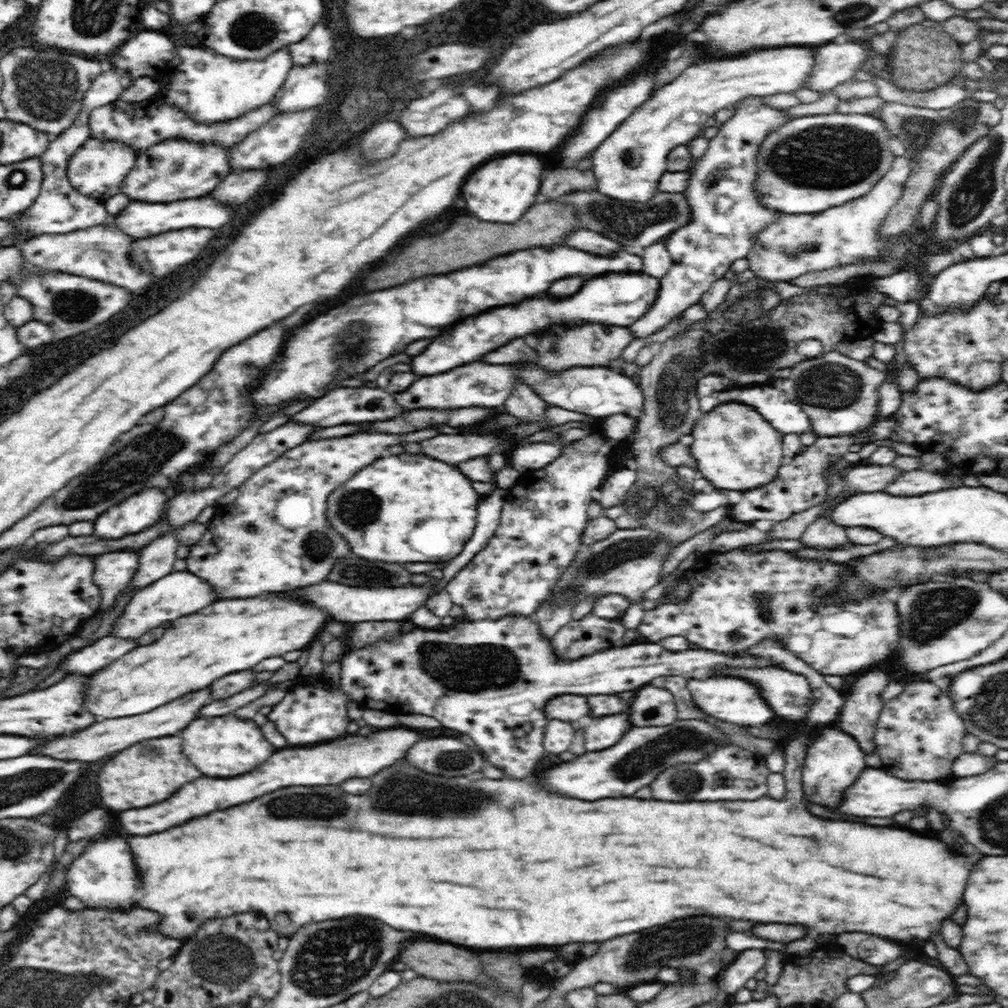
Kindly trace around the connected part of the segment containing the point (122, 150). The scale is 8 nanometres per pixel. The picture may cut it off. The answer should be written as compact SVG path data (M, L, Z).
M90 137L71 157L67 168L67 176L72 187L81 194L92 196L96 200L108 200L122 190L122 180L130 172L136 162L136 152L129 144L119 143L117 140L100 140Z

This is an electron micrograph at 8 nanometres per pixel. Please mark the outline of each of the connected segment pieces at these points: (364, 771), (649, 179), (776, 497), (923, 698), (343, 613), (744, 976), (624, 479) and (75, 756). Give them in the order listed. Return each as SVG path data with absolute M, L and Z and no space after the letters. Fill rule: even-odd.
M392 728L392 730L380 730L370 736L346 736L332 739L330 744L320 744L314 748L290 748L280 750L266 764L258 766L256 770L236 776L236 778L198 778L190 784L184 784L170 800L164 800L160 804L152 804L148 808L134 808L128 812L118 814L120 828L128 834L136 836L148 836L156 832L164 832L172 826L184 824L192 818L204 816L214 810L224 810L242 802L250 802L258 796L270 794L280 788L288 786L328 786L328 784L340 784L348 778L364 778L380 772L382 768L394 764L398 756L404 756L406 750L410 750L420 738L416 730L406 728Z
M788 46L788 48L774 48L750 54L738 60L712 60L706 64L690 66L680 76L668 84L657 88L652 96L636 112L629 116L618 128L607 136L591 153L592 168L597 181L597 191L609 198L625 201L650 200L660 193L660 178L668 172L667 162L669 153L674 147L689 144L692 138L706 127L706 120L722 108L731 108L739 100L749 96L768 96L778 92L794 92L808 80L812 72L812 58L814 49L806 46Z
M836 436L818 438L814 445L808 446L796 455L790 464L784 464L778 470L776 480L766 484L766 488L754 488L754 492L744 492L738 504L728 507L730 508L728 516L742 523L754 523L757 520L774 520L777 523L808 510L810 507L822 505L826 498L824 470L826 466L830 466L832 460L842 461L841 458L846 452L848 452L846 440L836 438Z
M907 681L898 695L885 702L874 735L881 768L903 780L938 780L950 772L954 760L964 753L964 721L954 712L952 700L932 682Z
M322 582L316 586L306 588L306 596L318 604L318 608L326 608L330 616L342 622L364 621L398 621L408 618L412 612L416 612L420 606L426 604L430 592L434 588L430 586L402 586L402 588L358 588L358 586L342 586L334 582Z
M744 950L738 954L738 960L726 968L722 980L726 994L734 994L738 988L744 988L744 984L754 978L754 974L764 966L766 956L760 950Z
M622 467L614 471L604 482L602 482L601 498L598 504L602 510L620 505L626 500L628 490L632 488L632 484L636 482L636 471Z
M210 688L186 694L178 700L172 700L170 704L164 704L162 708L154 708L152 712L140 714L140 716L126 716L126 718L118 718L118 720L104 720L98 722L82 732L76 732L72 736L66 738L58 738L42 748L38 748L36 752L31 750L32 755L46 754L52 759L60 758L60 760L82 760L82 762L94 762L100 760L104 756L112 756L116 750L124 750L140 740L148 740L148 738L160 738L160 736L172 736L176 732L180 732L182 728L186 728L200 712L200 708L204 708L210 702Z

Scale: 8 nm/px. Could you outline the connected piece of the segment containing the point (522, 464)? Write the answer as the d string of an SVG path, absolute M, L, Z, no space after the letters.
M530 443L517 445L510 456L510 464L522 475L526 472L544 468L562 454L562 447L554 443Z

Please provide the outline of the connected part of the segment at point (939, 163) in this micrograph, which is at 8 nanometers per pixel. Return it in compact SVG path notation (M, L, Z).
M969 98L942 110L884 101L872 114L881 117L891 136L895 136L902 143L904 158L909 161L909 176L903 185L901 198L890 208L880 228L881 236L896 236L913 231L917 225L921 204L929 200L928 196L938 184L940 174L944 174L951 163L978 138L986 136L1001 119L1001 111L993 102L974 101Z

